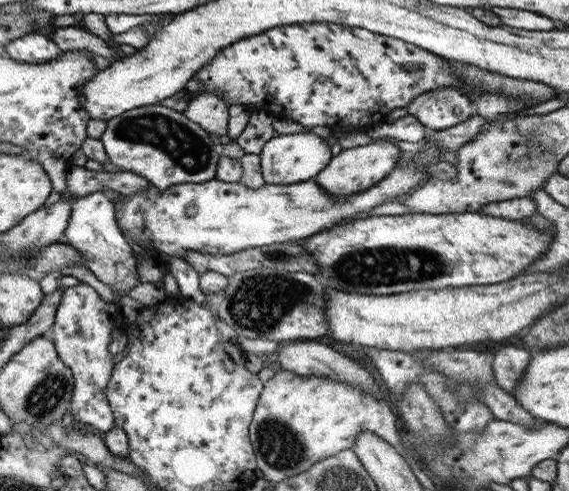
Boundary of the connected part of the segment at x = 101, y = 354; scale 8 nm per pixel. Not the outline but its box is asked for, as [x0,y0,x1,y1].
[49,282,126,431]

